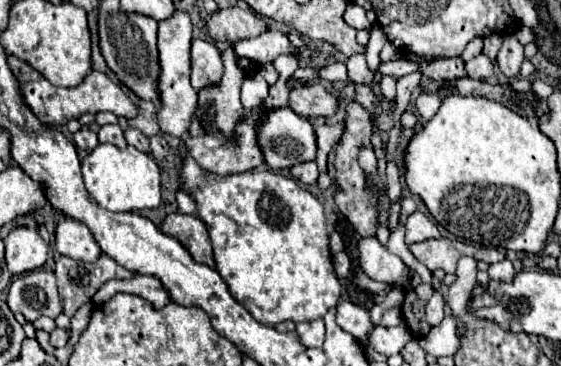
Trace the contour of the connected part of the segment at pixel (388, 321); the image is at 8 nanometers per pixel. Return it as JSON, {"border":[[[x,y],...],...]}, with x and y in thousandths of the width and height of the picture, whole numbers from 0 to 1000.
{"border":[[[713,842],[690,847],[677,874],[677,885],[684,893],[697,893],[704,885],[713,885],[713,880],[717,880],[717,852],[713,852]]]}

